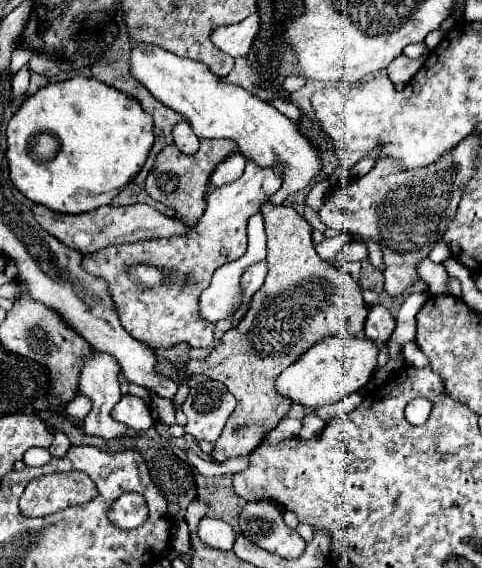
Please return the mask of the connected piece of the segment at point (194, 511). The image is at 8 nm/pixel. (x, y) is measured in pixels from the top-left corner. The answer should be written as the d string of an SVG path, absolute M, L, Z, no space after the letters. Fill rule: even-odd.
M193 499L187 507L187 515L185 515L185 521L187 525L191 525L191 529L197 529L197 523L201 517L205 517L207 513L207 505L201 501L201 499Z

